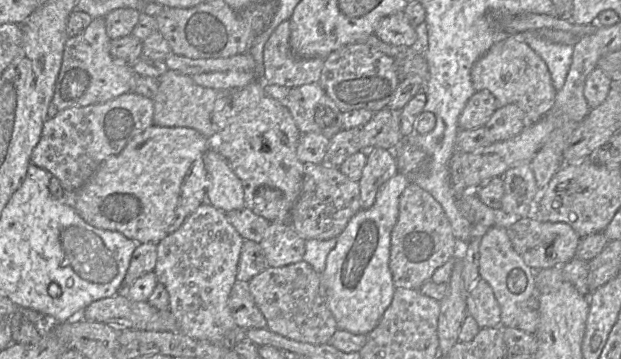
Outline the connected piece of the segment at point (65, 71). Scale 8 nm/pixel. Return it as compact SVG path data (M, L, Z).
M104 18L93 19L84 31L66 41L54 95L48 106L48 118L68 108L104 103L132 90L136 74L131 65L113 59L110 41Z

